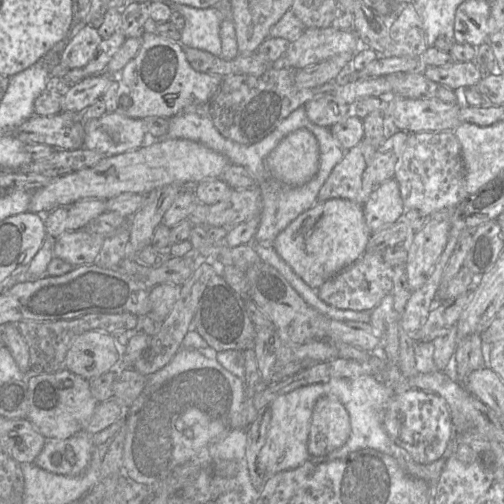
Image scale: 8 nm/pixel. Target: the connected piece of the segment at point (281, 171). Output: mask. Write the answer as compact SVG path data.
M307 129L295 130L284 137L265 159L271 177L290 186L310 181L319 169L319 145Z

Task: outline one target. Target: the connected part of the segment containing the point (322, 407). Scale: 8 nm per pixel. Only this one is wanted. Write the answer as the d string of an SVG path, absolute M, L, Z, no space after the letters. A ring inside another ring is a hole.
M333 395L320 397L312 413L309 453L325 456L343 446L350 434L350 417L339 399Z

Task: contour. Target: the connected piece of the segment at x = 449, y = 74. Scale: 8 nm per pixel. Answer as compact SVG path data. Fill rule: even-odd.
M452 63L448 66L428 66L422 72L429 80L442 84L454 91L475 88L485 76L473 63Z

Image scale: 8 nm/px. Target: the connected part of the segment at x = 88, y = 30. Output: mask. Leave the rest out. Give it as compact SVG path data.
M84 25L61 52L59 63L70 69L84 68L102 40L97 28Z

